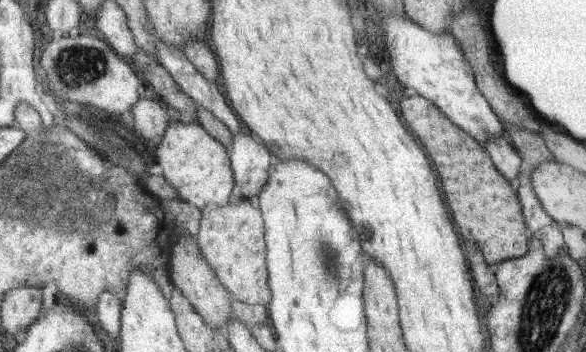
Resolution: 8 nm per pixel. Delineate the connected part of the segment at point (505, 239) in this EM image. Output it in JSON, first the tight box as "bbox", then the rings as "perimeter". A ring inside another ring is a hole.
{"bbox":[398,95,534,265],"perimeter":[[[420,95],[400,99],[398,107],[406,125],[410,125],[418,141],[426,147],[426,153],[430,153],[430,159],[438,169],[438,177],[442,177],[442,191],[446,193],[448,209],[454,213],[454,225],[458,225],[458,233],[462,233],[464,243],[470,245],[472,241],[484,255],[486,265],[498,265],[508,259],[524,257],[528,241],[534,235],[528,227],[524,227],[518,195],[510,189],[502,173],[498,173],[484,145],[450,123],[434,103]]]}

